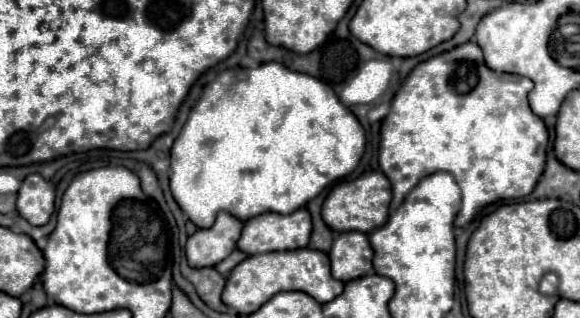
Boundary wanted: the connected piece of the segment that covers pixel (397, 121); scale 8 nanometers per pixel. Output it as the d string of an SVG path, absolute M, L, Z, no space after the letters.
M466 42L466 44L460 44L448 52L442 52L438 56L432 56L424 62L420 62L410 74L408 78L404 80L402 88L398 90L398 94L394 96L392 104L390 104L390 112L388 116L382 120L382 130L380 130L380 170L386 174L386 178L390 180L392 184L392 202L390 202L390 208L394 210L396 206L400 206L400 202L404 200L404 196L408 194L408 190L412 190L426 174L430 172L448 172L456 178L460 190L462 190L462 206L460 206L460 212L454 220L456 226L464 226L468 224L476 212L480 208L484 208L486 204L492 204L494 200L510 200L510 198L522 198L522 196L528 196L542 170L544 170L544 164L546 164L546 146L548 146L548 130L546 130L546 124L540 116L536 116L532 110L530 110L530 104L528 104L528 94L530 90L534 88L534 82L530 78L524 78L520 74L504 74L504 72L494 72L490 70L486 64L484 64L484 56L482 56L482 50L476 42Z

